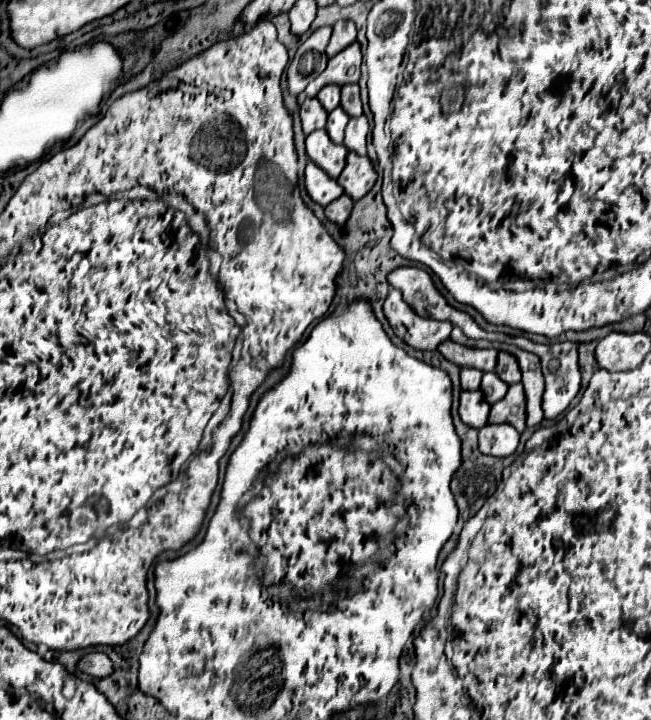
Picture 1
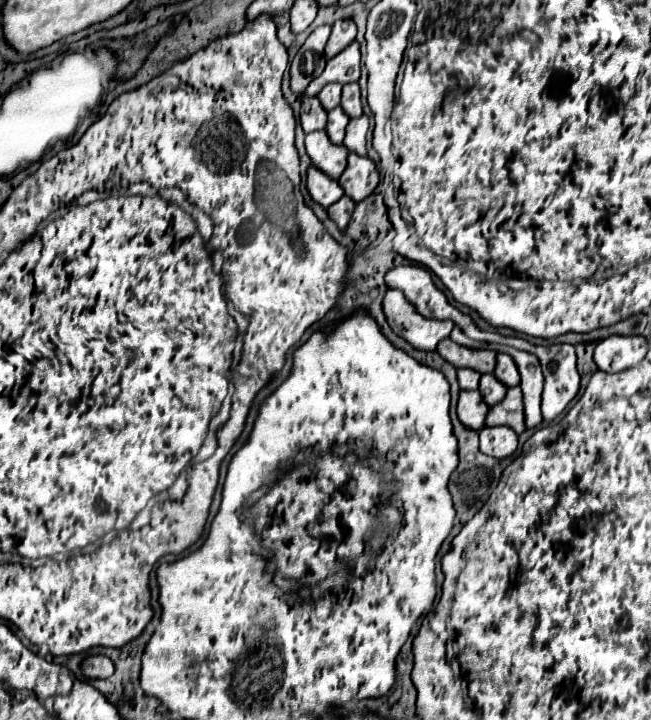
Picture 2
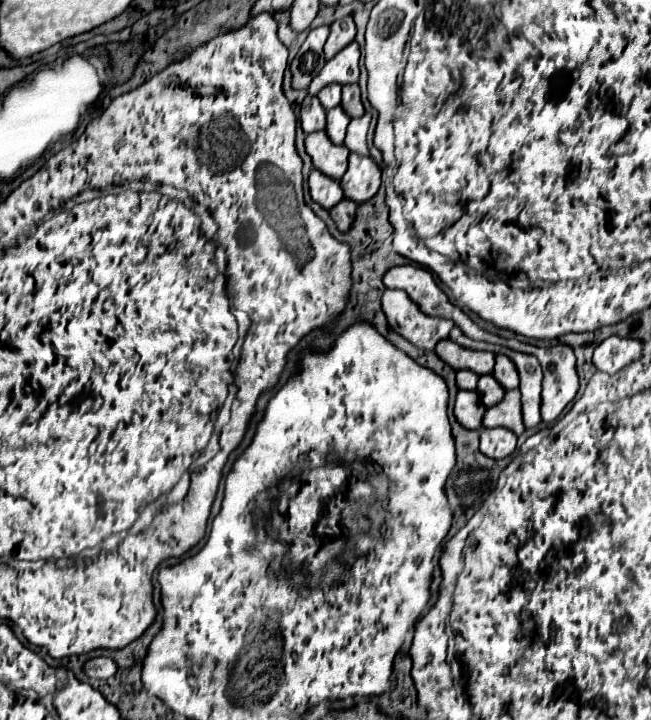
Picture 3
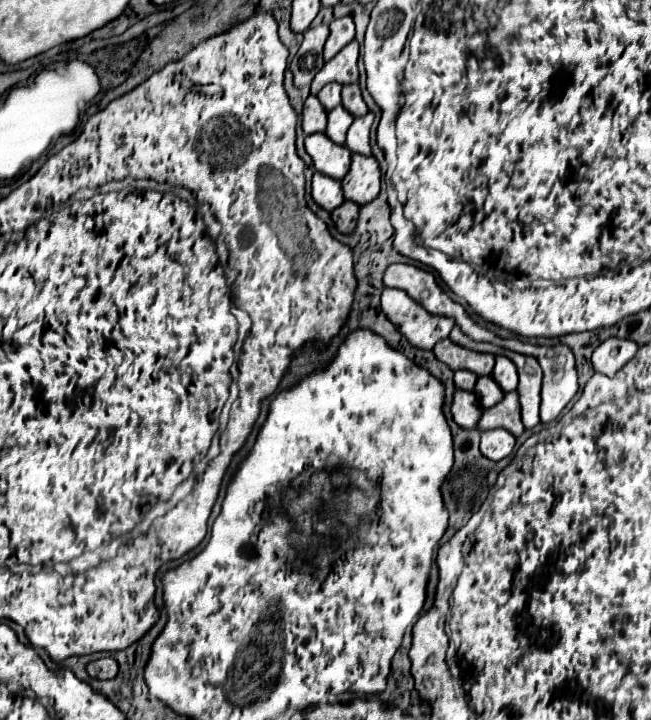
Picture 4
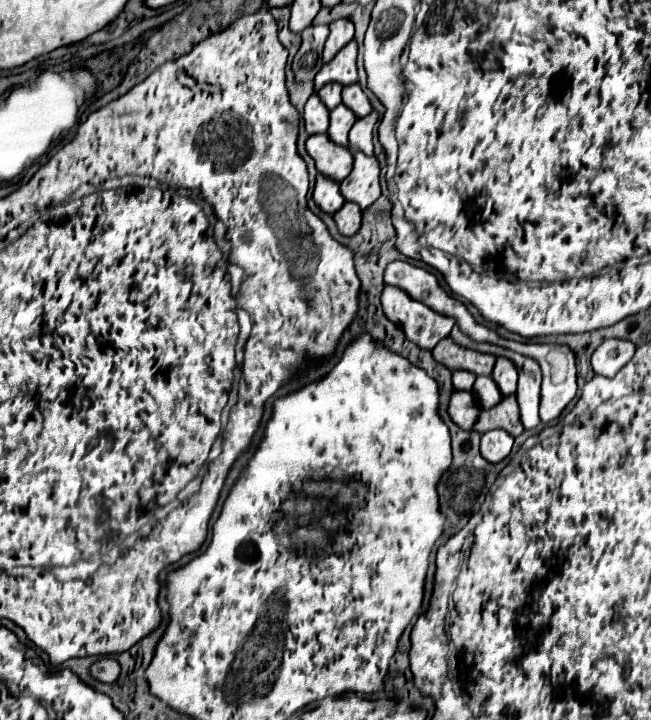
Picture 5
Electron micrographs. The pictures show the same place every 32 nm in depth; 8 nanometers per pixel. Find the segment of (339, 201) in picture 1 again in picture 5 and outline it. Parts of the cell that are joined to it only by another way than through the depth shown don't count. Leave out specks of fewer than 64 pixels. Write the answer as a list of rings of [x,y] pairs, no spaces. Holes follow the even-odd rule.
[[[346,202],[338,212],[334,212],[334,222],[340,230],[340,234],[344,236],[352,236],[356,234],[356,228],[360,228],[360,206],[358,204],[352,204],[352,202]]]

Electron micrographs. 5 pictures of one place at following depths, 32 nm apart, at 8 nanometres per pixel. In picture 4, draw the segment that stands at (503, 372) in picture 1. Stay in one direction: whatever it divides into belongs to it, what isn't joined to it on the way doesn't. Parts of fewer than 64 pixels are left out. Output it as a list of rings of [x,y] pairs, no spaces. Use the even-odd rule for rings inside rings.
[[[496,356],[496,366],[494,366],[494,372],[492,372],[492,378],[500,384],[500,388],[504,392],[512,392],[518,386],[516,366],[506,356]]]

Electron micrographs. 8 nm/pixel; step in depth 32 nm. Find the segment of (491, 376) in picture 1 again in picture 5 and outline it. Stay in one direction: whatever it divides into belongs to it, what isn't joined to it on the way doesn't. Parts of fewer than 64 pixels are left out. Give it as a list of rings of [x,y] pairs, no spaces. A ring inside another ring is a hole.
[[[478,376],[472,392],[476,394],[476,400],[482,408],[492,408],[502,400],[502,392],[490,376]]]

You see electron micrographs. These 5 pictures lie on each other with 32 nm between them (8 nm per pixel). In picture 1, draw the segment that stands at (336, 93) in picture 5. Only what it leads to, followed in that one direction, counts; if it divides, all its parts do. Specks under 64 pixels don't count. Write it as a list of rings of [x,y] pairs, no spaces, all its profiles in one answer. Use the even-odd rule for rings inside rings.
[[[328,84],[318,92],[318,100],[320,104],[326,108],[326,112],[332,112],[334,108],[340,106],[340,86],[336,84]]]

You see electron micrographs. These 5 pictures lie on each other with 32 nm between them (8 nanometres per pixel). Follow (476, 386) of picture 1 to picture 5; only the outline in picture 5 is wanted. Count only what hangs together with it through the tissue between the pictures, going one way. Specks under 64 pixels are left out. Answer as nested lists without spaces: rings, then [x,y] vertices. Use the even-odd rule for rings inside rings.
[[[460,370],[460,372],[454,372],[452,376],[452,384],[456,390],[472,390],[474,382],[476,382],[476,376],[472,376],[472,372]]]

